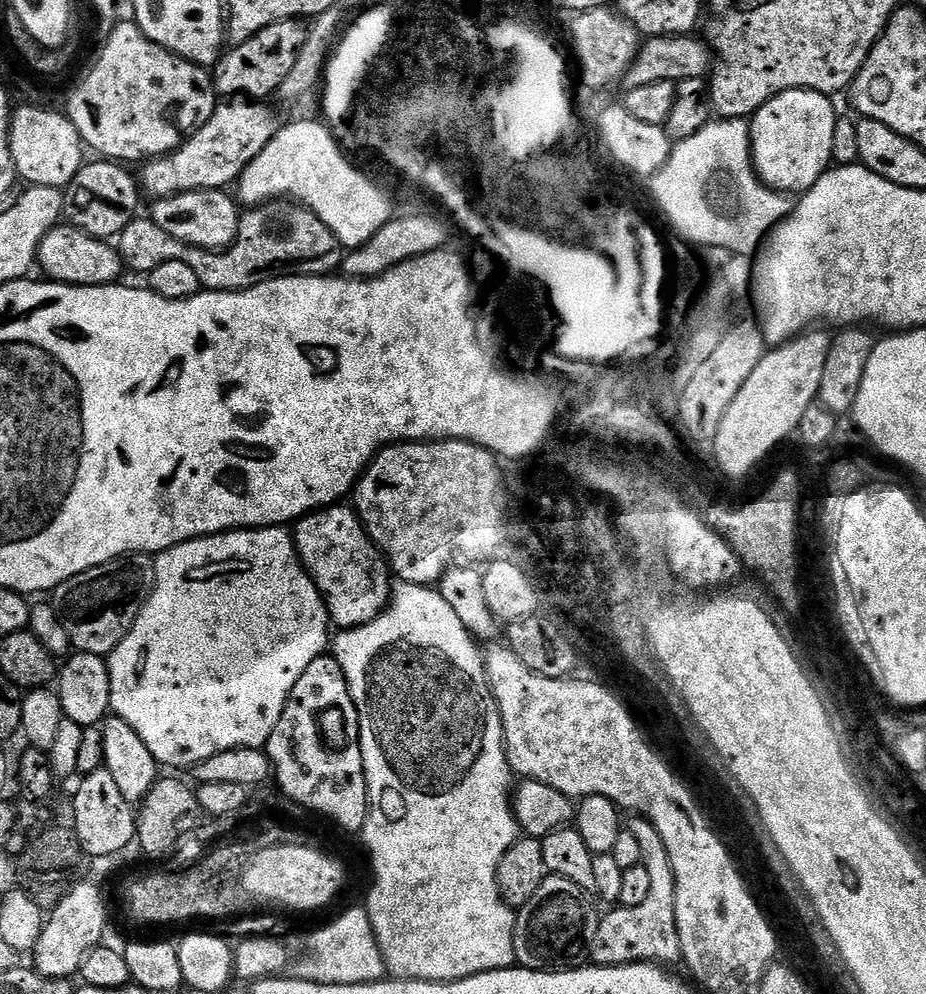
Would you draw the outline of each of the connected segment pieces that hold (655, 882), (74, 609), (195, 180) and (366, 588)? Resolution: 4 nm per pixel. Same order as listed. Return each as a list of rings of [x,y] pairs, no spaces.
[[[636,818],[630,824],[630,831],[634,834],[642,849],[642,864],[646,870],[650,870],[650,895],[647,896],[639,906],[629,908],[617,907],[607,917],[600,921],[600,927],[594,934],[594,942],[590,953],[590,960],[593,965],[601,968],[610,966],[626,966],[627,964],[659,964],[661,966],[672,966],[668,964],[680,964],[682,960],[682,946],[678,938],[678,918],[676,917],[676,883],[674,882],[674,866],[670,866],[670,854],[666,854],[666,842],[662,842],[662,834],[643,818]]]
[[[129,552],[127,556],[119,556],[110,562],[102,562],[98,566],[90,566],[90,570],[82,570],[82,574],[74,574],[66,582],[59,584],[51,593],[50,603],[66,626],[66,634],[70,634],[73,649],[86,654],[98,654],[105,658],[130,634],[142,606],[156,589],[156,561],[146,552]]]
[[[232,98],[227,102],[217,103],[214,114],[202,127],[197,128],[181,143],[179,148],[166,156],[149,159],[138,172],[138,183],[141,193],[150,196],[153,201],[166,199],[167,196],[182,194],[186,191],[210,191],[227,189],[235,185],[243,171],[250,166],[252,160],[265,150],[267,143],[278,134],[282,120],[276,117],[274,109],[268,102],[257,102],[252,98]]]
[[[329,506],[306,516],[301,516],[294,524],[294,539],[296,553],[304,563],[304,569],[311,576],[321,596],[324,605],[328,607],[328,615],[337,629],[357,628],[374,618],[378,618],[388,607],[394,591],[394,580],[390,575],[387,560],[378,551],[376,543],[372,541],[364,528],[364,523],[351,507]]]

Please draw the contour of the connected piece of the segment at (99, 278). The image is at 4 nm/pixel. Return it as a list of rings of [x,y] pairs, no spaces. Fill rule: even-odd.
[[[67,222],[57,224],[42,238],[38,253],[38,268],[41,268],[48,275],[45,277],[49,281],[58,284],[76,284],[79,288],[93,288],[94,286],[106,286],[107,284],[117,283],[123,277],[120,275],[125,275],[126,272],[123,258],[120,257],[119,251],[109,241],[94,238],[82,230],[73,228]]]

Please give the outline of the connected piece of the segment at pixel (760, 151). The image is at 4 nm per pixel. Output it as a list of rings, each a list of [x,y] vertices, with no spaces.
[[[791,88],[770,98],[750,120],[752,163],[762,183],[777,192],[803,194],[833,163],[834,126],[838,111],[833,101],[809,88]]]

